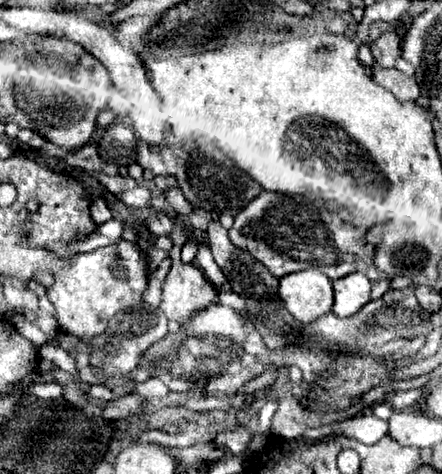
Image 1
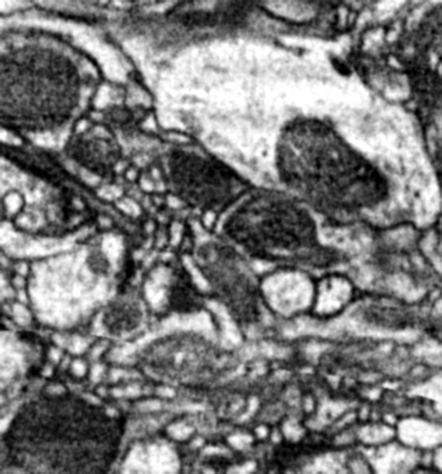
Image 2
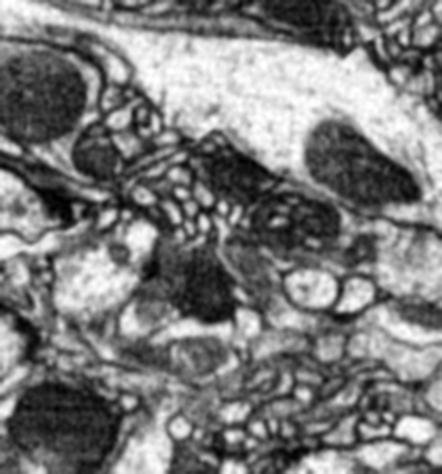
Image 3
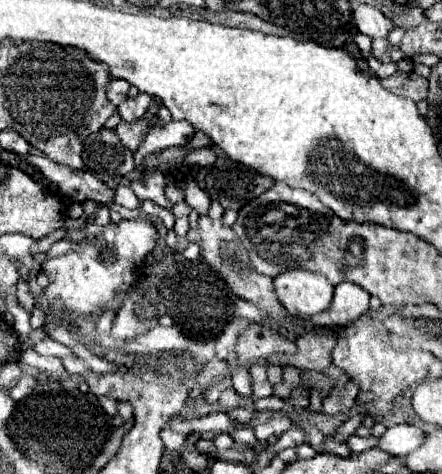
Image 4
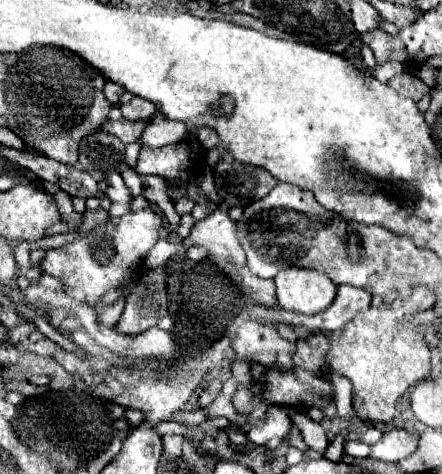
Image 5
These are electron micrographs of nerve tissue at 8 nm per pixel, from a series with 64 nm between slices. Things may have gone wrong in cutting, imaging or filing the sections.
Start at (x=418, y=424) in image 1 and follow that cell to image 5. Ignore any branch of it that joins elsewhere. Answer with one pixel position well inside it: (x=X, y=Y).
(x=397, y=445)

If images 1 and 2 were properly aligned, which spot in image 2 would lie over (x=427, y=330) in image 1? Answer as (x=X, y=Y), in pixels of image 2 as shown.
(x=409, y=326)

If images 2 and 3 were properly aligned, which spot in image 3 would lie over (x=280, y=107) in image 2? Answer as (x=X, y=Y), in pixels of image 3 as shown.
(x=303, y=104)

